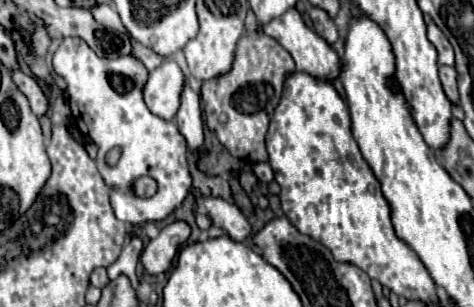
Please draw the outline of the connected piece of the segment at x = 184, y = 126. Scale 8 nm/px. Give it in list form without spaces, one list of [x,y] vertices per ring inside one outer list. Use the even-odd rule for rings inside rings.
[[[188,80],[182,94],[182,104],[176,114],[178,132],[186,138],[186,144],[190,150],[198,150],[204,144],[204,122],[202,122],[202,110],[200,110],[200,96],[192,92]]]

